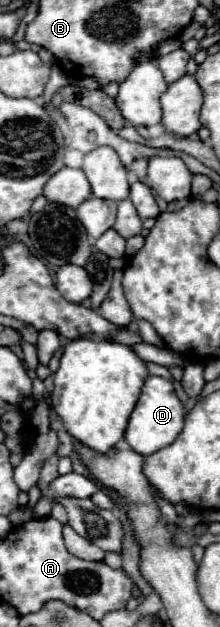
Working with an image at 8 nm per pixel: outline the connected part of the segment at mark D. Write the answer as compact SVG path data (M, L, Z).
M149 376L143 384L139 402L129 418L129 426L125 430L125 440L129 442L129 446L135 452L149 456L149 454L157 452L159 448L171 444L177 438L177 434L183 428L183 418L185 418L185 410L183 410L183 404L173 390L173 384L167 378Z

